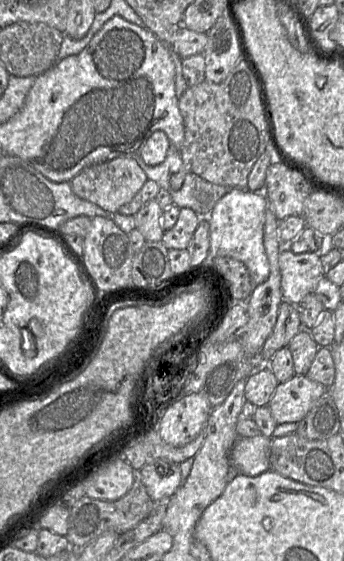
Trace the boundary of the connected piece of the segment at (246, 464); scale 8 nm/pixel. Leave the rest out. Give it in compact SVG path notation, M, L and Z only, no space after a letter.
M262 434L238 438L231 450L231 467L249 477L270 470L271 438Z

